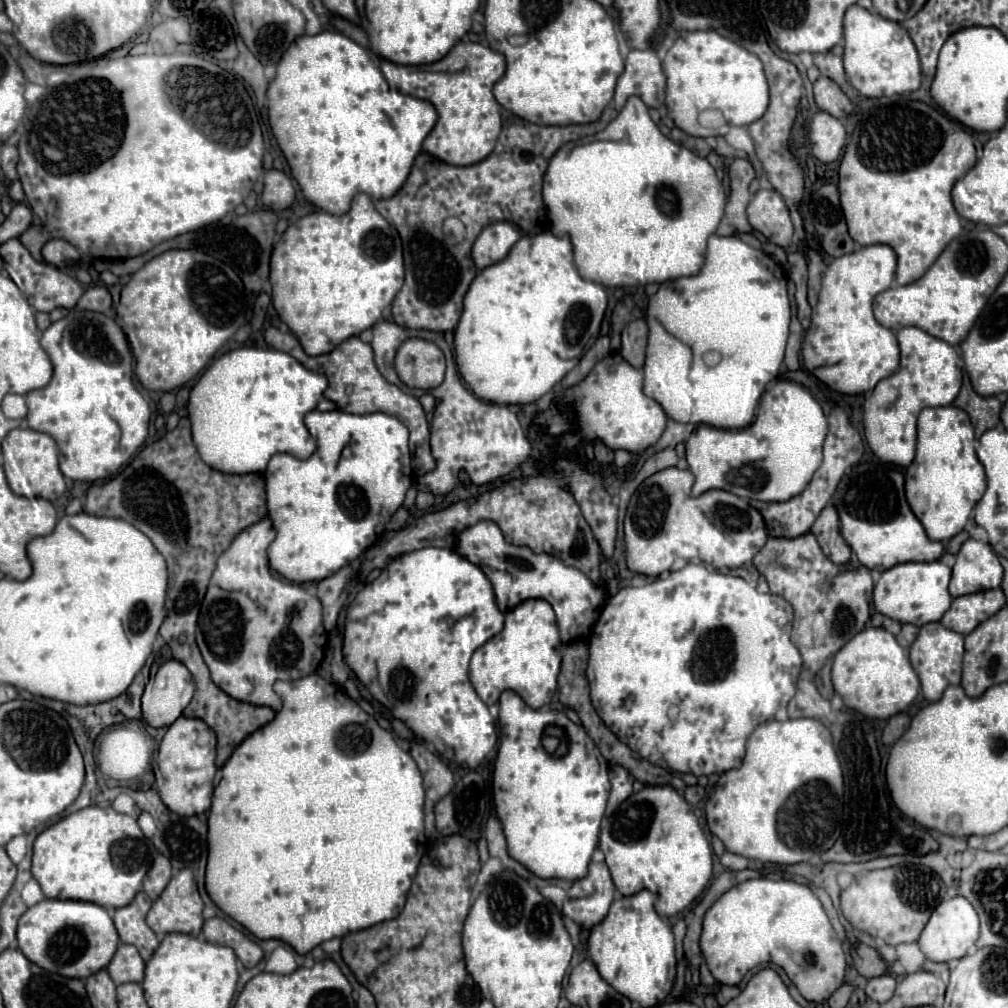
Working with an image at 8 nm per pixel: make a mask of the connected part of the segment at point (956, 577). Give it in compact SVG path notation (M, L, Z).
M968 538L960 552L956 554L956 564L952 568L950 594L952 598L998 588L1002 582L1002 564L992 552L990 544Z

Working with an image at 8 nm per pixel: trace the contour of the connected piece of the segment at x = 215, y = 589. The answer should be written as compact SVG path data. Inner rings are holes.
M264 518L242 530L230 548L218 558L218 566L202 602L196 642L206 666L210 668L212 682L220 690L240 702L270 706L278 712L282 708L282 700L272 688L274 682L298 680L302 676L314 674L324 656L326 630L322 626L322 604L317 597L317 582L293 583L270 568L266 550L274 536L276 532L270 518Z

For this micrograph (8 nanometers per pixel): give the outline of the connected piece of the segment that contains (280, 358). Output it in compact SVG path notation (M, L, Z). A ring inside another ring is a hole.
M236 348L220 356L190 392L188 418L202 460L218 472L264 472L276 452L310 458L316 440L304 426L304 414L316 408L328 380L306 370L296 358L274 348Z

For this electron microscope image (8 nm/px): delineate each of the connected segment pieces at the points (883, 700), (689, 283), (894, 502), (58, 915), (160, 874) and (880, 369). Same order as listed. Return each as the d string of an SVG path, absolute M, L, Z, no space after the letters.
M874 626L858 632L858 636L834 656L832 684L848 708L874 720L888 720L906 710L920 690L920 680L904 648L890 632Z
M714 234L710 236L706 264L700 274L664 282L648 300L646 310L649 334L644 364L644 394L656 398L664 412L682 424L702 422L728 430L746 428L754 418L766 384L778 376L784 360L790 326L790 300L784 270L770 256L764 256L762 250L744 244L740 238Z
M856 464L838 484L830 504L838 508L842 520L842 536L850 544L856 558L870 570L886 570L902 562L930 562L944 552L942 542L932 542L920 520L904 498L904 476L888 464Z
M44 898L20 916L18 948L30 962L46 968L48 972L84 980L108 966L118 948L118 932L112 924L110 914L100 904Z
M158 854L158 856L154 858L152 868L148 870L148 874L146 874L146 878L144 878L142 888L144 888L144 892L146 892L152 900L156 900L156 898L162 894L162 890L166 888L168 882L170 882L170 860L168 860L166 856Z
M872 244L830 262L820 298L812 311L810 328L802 342L801 356L804 369L832 390L862 394L899 368L896 336L880 326L872 314L874 296L892 286L894 274L896 254L886 244Z

